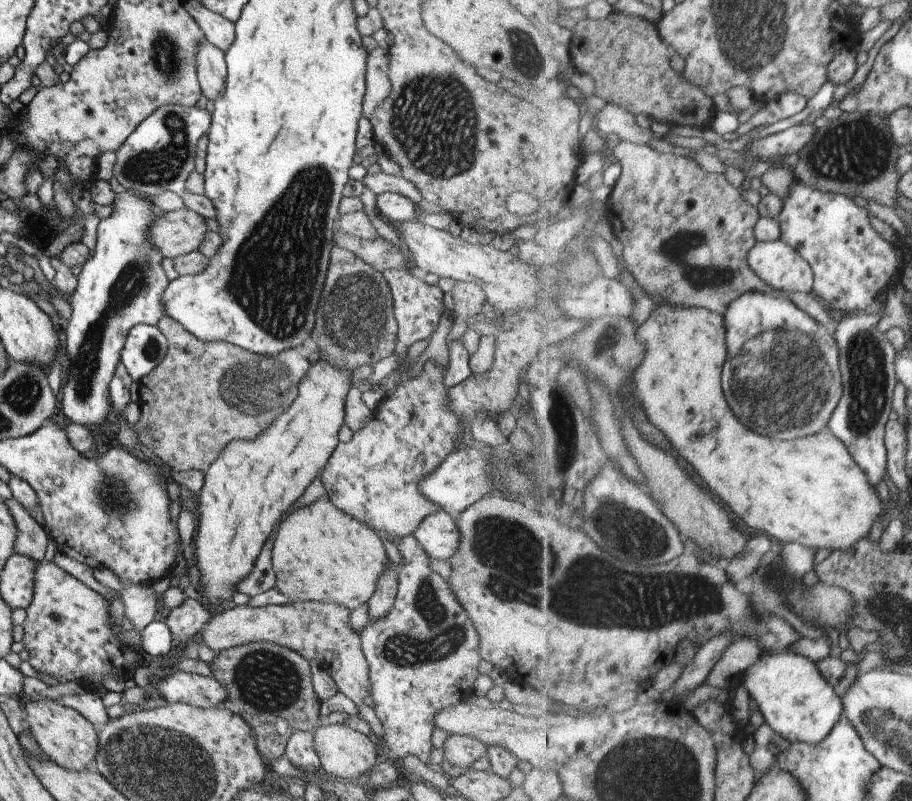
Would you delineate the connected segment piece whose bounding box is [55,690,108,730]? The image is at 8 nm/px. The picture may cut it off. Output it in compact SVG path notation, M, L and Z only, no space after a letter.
M85 690L83 694L63 695L57 697L55 701L64 707L75 709L96 730L101 729L108 720L101 698L93 692Z

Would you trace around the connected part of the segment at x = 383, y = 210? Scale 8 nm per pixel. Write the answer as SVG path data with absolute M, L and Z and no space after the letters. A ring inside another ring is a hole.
M386 192L376 196L375 210L378 216L386 222L399 224L415 218L413 205L405 195Z

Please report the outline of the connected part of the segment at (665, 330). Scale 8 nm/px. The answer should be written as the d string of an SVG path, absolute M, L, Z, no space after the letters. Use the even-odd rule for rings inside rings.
M669 302L656 307L638 328L638 337L643 342L647 342L647 358L645 358L645 364L642 363L631 377L631 382L633 382L631 386L634 387L635 398L639 400L649 421L657 429L661 430L663 434L669 436L669 440L675 444L677 451L685 456L685 460L694 470L697 470L701 480L707 486L711 486L711 490L730 507L732 512L737 514L737 516L741 516L745 524L749 524L755 530L767 532L770 537L773 536L773 538L780 540L784 544L799 543L807 548L819 550L829 548L831 552L833 550L842 551L853 548L859 540L867 539L869 534L871 534L871 528L875 526L875 522L879 522L885 516L887 503L885 501L881 502L881 498L877 496L874 484L869 480L868 473L860 467L860 464L857 464L852 453L849 452L848 446L840 438L837 438L829 428L805 438L787 441L777 439L773 442L773 438L767 438L767 436L761 436L761 434L757 434L753 430L747 430L737 420L737 416L733 414L731 406L727 404L723 388L721 388L721 372L723 372L723 364L725 364L728 356L728 328L726 327L725 319L720 313L711 312L705 307L685 307L683 305L672 305Z

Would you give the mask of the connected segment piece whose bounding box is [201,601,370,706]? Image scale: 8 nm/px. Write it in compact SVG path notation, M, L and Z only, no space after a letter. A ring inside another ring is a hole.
M289 601L285 604L253 607L250 605L234 605L222 613L211 617L202 628L202 640L214 652L223 651L250 642L265 641L291 649L300 654L307 662L318 660L331 674L335 691L344 694L355 706L370 695L368 664L360 647L360 633L356 633L350 625L347 607L337 603L320 603L317 601Z

